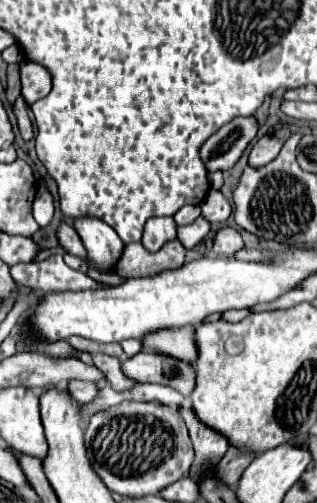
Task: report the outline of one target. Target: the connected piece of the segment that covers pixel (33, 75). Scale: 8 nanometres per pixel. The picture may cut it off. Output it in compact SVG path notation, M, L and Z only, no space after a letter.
M28 58L20 64L20 84L22 84L22 98L28 104L34 104L36 100L44 98L52 88L52 76L48 70Z

